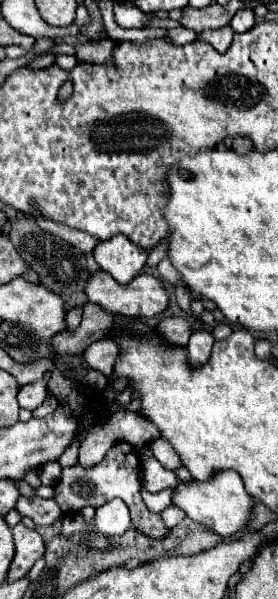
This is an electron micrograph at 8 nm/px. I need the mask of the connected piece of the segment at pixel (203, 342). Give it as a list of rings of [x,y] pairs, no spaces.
[[[207,329],[201,331],[193,331],[189,345],[187,345],[187,363],[191,367],[199,367],[203,363],[207,363],[207,359],[211,357],[211,349],[213,349],[213,335]]]

